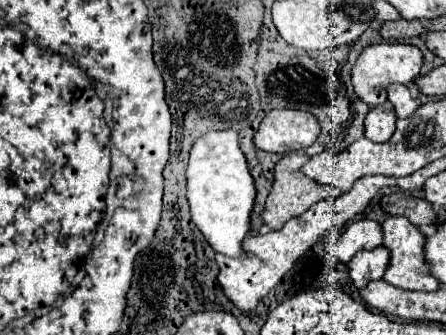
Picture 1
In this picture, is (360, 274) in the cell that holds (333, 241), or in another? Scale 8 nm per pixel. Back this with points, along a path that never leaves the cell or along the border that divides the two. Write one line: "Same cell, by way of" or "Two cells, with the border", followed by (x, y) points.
Two cells, with the border (348, 263), (360, 251), (371, 251), (379, 248), (379, 246), (384, 246)

